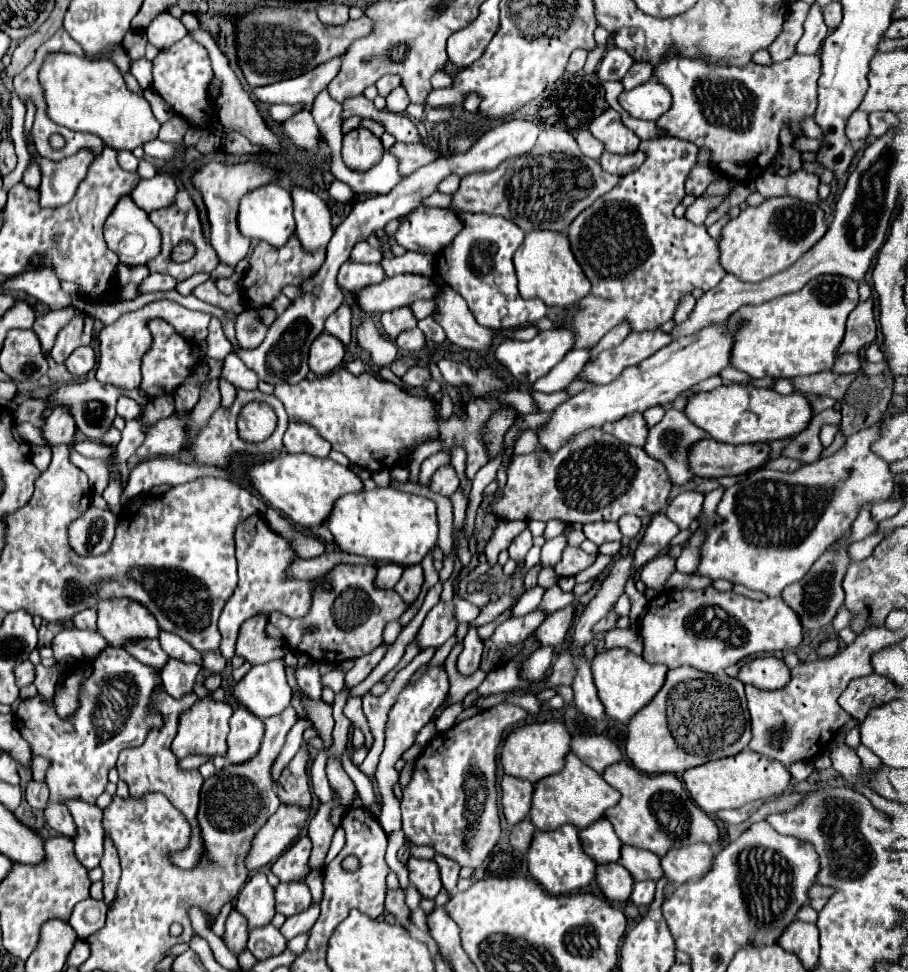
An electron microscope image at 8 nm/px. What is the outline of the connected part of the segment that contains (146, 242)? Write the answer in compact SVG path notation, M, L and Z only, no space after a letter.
M124 196L116 204L112 214L108 216L108 220L104 224L104 238L106 238L106 244L118 254L120 262L124 262L124 264L146 264L154 256L158 256L160 246L162 246L158 228L154 228L154 224L150 224L148 214L142 212L142 208L138 208L134 204L134 200L130 200L130 196Z

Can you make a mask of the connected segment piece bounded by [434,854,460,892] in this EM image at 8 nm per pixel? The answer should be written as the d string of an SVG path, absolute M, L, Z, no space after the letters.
M436 854L436 856L434 856L434 862L436 862L438 868L440 868L440 876L442 876L444 888L446 888L448 892L452 892L452 890L456 888L456 880L458 880L460 866L458 866L454 860L450 860L450 858L442 856L442 854Z

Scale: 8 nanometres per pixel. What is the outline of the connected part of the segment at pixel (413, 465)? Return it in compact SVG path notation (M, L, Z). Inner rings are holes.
M438 439L433 442L429 442L428 444L423 444L414 451L414 453L411 456L409 466L410 468L409 480L411 482L418 483L418 475L421 463L430 455L439 452L440 449L441 449L441 441L440 439Z

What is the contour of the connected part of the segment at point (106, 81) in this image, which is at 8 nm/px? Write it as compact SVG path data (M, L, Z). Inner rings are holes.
M50 54L40 68L40 82L46 92L48 116L56 124L96 134L114 150L134 150L158 138L160 122L154 118L148 100L128 90L118 66L110 60L90 62L74 54Z

